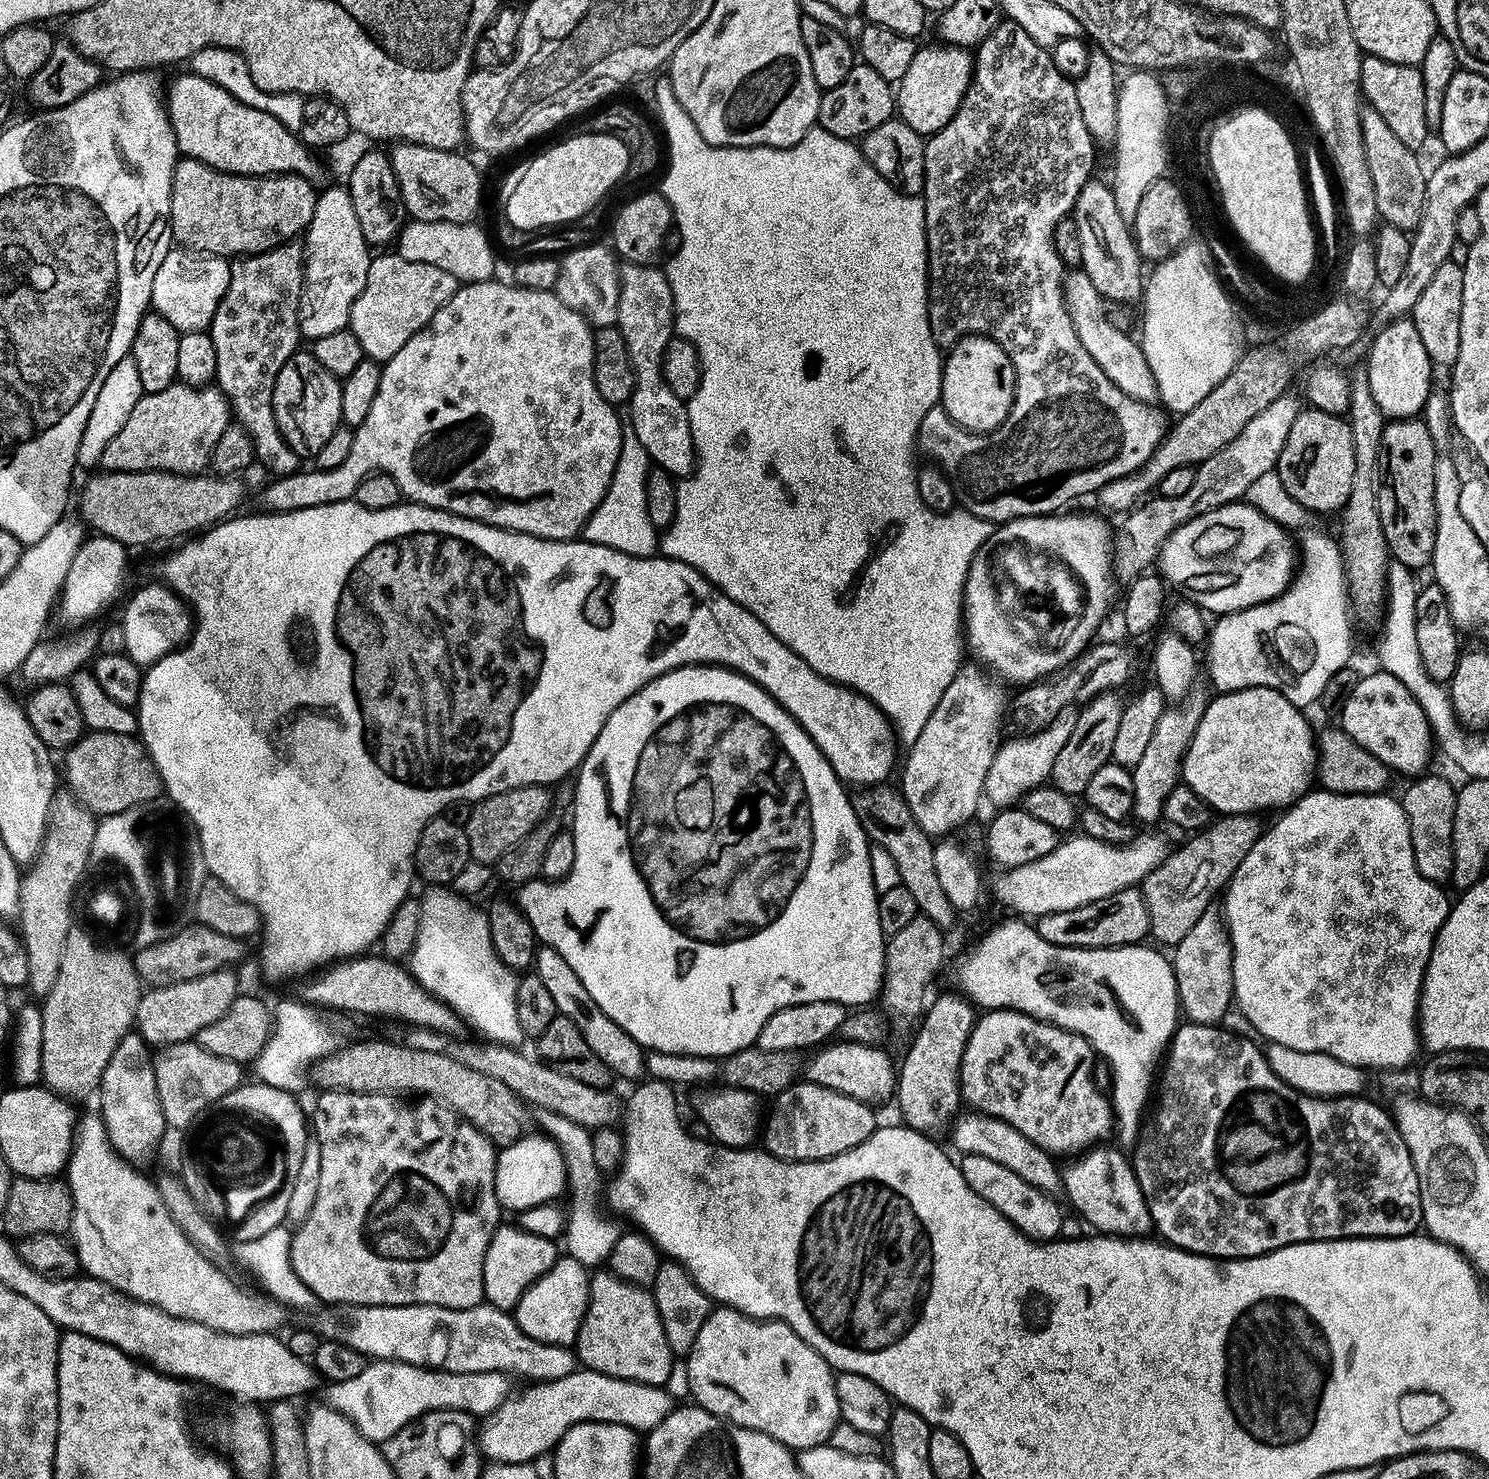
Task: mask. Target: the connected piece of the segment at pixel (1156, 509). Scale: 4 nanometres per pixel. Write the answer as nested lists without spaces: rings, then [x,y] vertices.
[[[1285,394],[1276,398],[1242,428],[1235,440],[1195,467],[1193,485],[1185,494],[1170,499],[1154,496],[1132,508],[1123,517],[1125,520],[1120,532],[1124,537],[1114,544],[1114,564],[1120,567],[1121,574],[1132,578],[1143,573],[1147,569],[1144,567],[1157,559],[1158,549],[1164,539],[1180,524],[1217,509],[1220,505],[1237,503],[1243,499],[1252,482],[1275,469],[1286,436],[1300,411],[1302,402],[1298,396]]]

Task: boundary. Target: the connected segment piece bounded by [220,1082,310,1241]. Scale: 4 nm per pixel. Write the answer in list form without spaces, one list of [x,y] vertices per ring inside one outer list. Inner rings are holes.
[[[241,1082],[230,1094],[221,1098],[221,1102],[228,1104],[228,1108],[248,1108],[248,1112],[260,1112],[260,1116],[268,1116],[268,1120],[276,1120],[280,1124],[281,1131],[285,1134],[290,1146],[290,1180],[286,1182],[286,1188],[282,1190],[280,1196],[264,1196],[260,1202],[256,1202],[250,1212],[244,1218],[244,1226],[235,1239],[248,1240],[259,1238],[268,1230],[283,1225],[286,1220],[286,1205],[290,1203],[290,1189],[294,1187],[294,1178],[298,1174],[298,1166],[302,1163],[302,1154],[306,1152],[306,1146],[310,1142],[310,1124],[306,1119],[306,1112],[300,1109],[300,1104],[295,1095],[284,1089],[276,1089],[274,1086],[259,1082]]]

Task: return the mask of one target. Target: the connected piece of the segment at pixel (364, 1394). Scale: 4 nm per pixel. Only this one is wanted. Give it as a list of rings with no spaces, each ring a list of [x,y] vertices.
[[[376,1358],[365,1363],[362,1374],[346,1378],[346,1382],[329,1383],[326,1403],[338,1410],[351,1422],[371,1444],[380,1446],[389,1440],[402,1426],[406,1426],[427,1412],[437,1412],[443,1408],[467,1412],[476,1418],[483,1418],[495,1410],[502,1401],[508,1399],[509,1377],[503,1372],[479,1372],[478,1374],[458,1374],[415,1368],[400,1360]]]

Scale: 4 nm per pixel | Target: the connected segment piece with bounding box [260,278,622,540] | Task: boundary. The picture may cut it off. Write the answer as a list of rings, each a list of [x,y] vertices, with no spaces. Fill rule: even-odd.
[[[499,279],[483,280],[477,284],[464,284],[457,287],[456,293],[441,306],[427,328],[418,330],[394,358],[383,361],[378,382],[378,394],[374,394],[374,402],[370,405],[370,414],[366,414],[366,422],[355,429],[350,454],[346,454],[346,462],[337,468],[323,470],[301,470],[289,476],[277,476],[272,485],[260,496],[260,504],[265,513],[293,512],[306,510],[314,506],[337,504],[340,500],[352,500],[356,487],[371,472],[382,472],[389,476],[398,486],[401,497],[411,503],[423,504],[425,508],[441,508],[454,516],[464,516],[467,520],[477,520],[483,524],[493,524],[496,528],[505,528],[511,532],[521,532],[537,536],[543,540],[575,540],[584,531],[584,523],[592,516],[594,510],[602,502],[606,490],[612,481],[614,466],[620,453],[622,427],[616,417],[617,409],[607,404],[598,394],[596,383],[592,377],[593,329],[583,316],[570,310],[552,292],[539,292],[529,288],[518,288],[511,282],[499,284]]]

